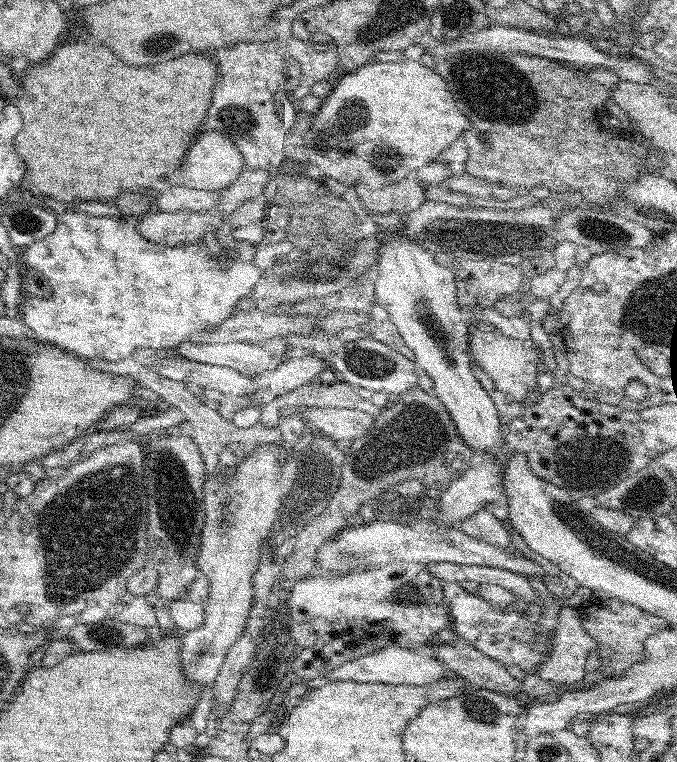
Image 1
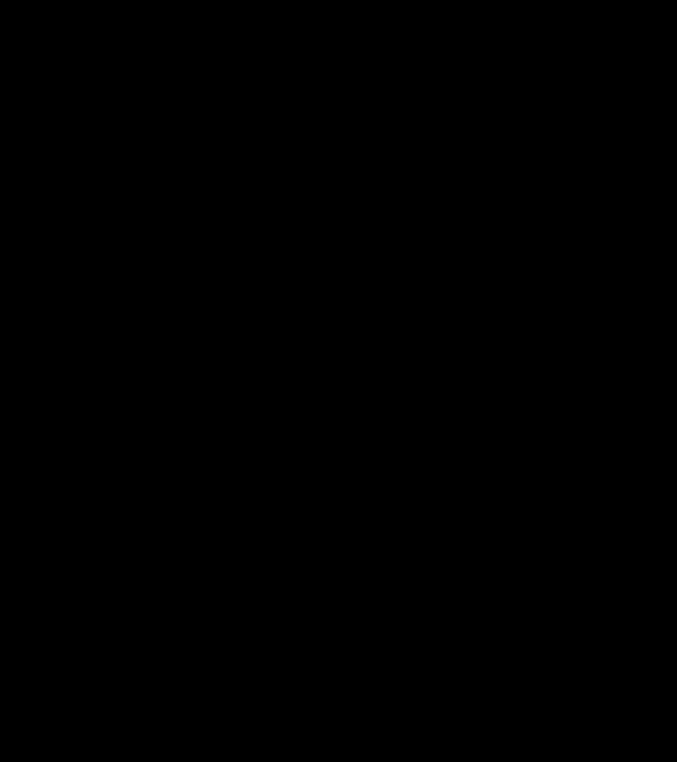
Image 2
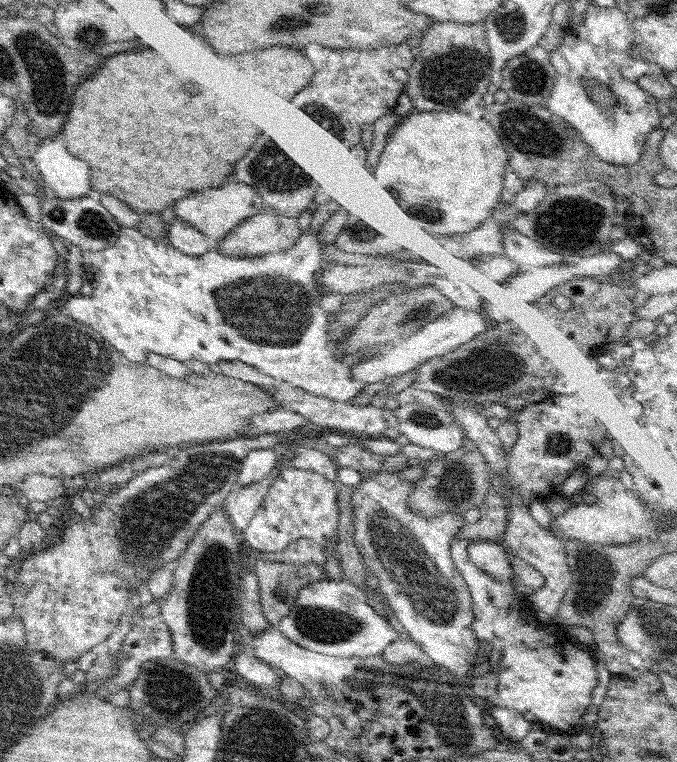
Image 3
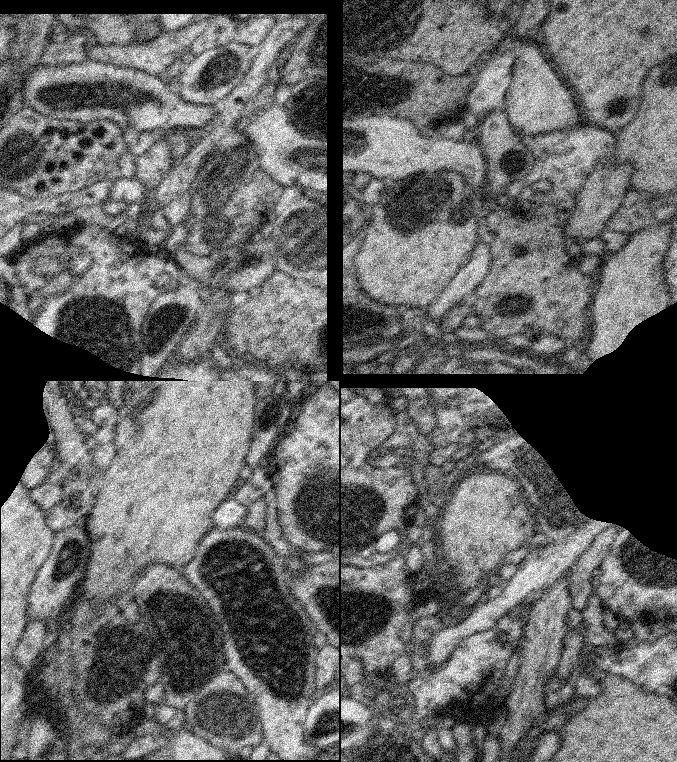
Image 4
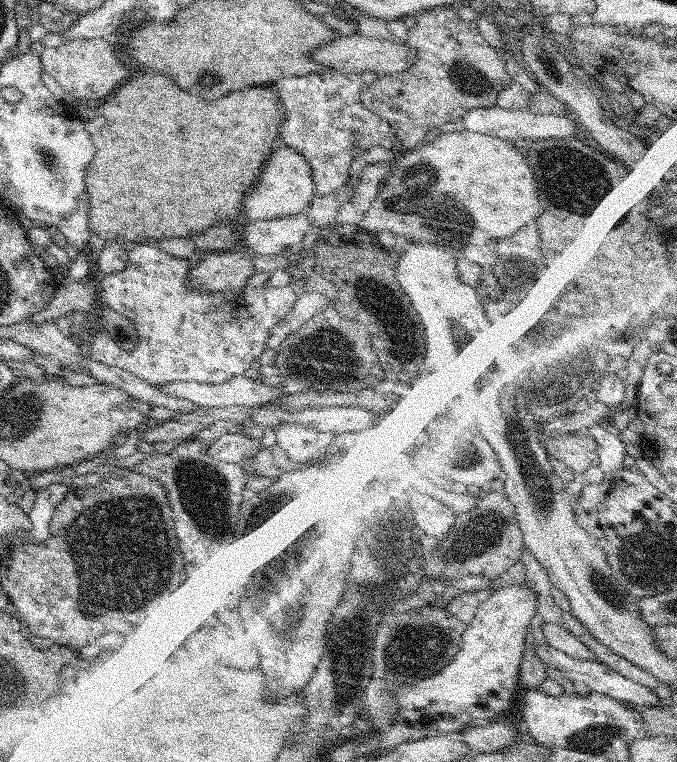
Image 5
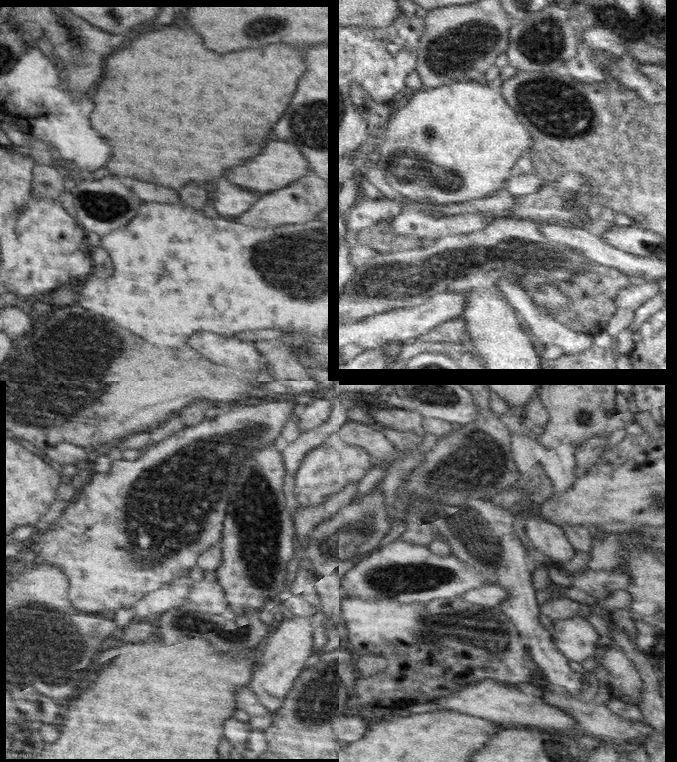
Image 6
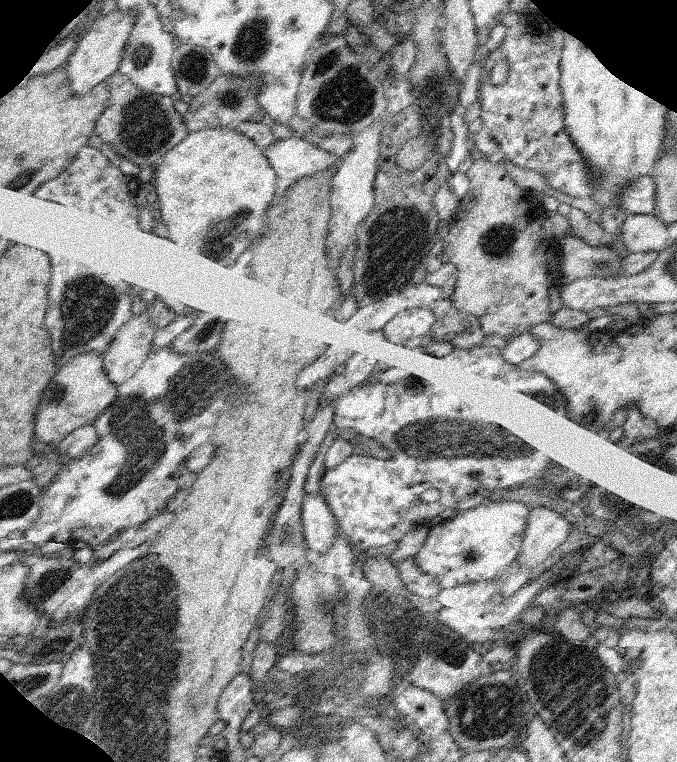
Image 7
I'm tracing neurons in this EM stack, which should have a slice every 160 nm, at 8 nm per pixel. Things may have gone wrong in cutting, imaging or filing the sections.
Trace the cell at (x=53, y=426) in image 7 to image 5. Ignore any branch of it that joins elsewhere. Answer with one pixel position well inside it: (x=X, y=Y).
(x=288, y=186)

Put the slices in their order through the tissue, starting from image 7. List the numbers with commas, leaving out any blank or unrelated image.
7, 3, 6, 1, 5, 4

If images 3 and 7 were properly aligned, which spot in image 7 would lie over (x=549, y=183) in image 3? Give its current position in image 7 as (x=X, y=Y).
(x=290, y=100)

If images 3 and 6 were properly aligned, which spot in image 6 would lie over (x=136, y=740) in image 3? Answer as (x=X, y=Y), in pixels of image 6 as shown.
(x=198, y=689)

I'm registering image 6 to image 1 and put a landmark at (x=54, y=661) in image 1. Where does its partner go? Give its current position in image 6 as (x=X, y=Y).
(x=126, y=642)

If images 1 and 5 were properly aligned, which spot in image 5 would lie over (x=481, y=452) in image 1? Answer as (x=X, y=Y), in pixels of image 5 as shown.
(x=547, y=544)

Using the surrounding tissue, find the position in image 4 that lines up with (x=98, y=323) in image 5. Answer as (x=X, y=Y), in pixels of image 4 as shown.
(x=547, y=631)

